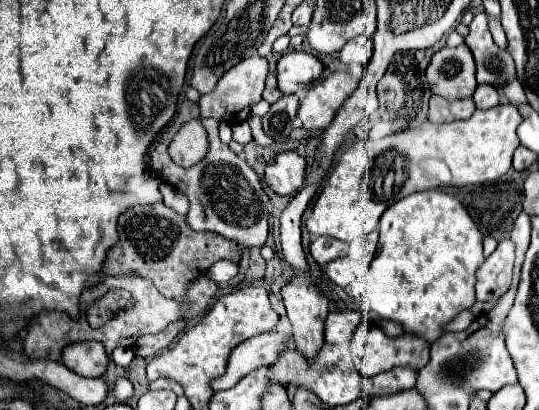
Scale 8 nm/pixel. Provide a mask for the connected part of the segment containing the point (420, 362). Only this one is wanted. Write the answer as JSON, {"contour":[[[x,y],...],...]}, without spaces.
{"contour":[[[362,321],[358,325],[358,329],[354,331],[350,351],[352,351],[352,361],[354,361],[356,369],[364,377],[374,377],[374,375],[378,375],[382,371],[390,371],[392,367],[398,367],[398,365],[410,365],[414,369],[422,369],[430,359],[430,343],[426,343],[426,339],[422,339],[418,335],[410,335],[410,333],[404,333],[404,335],[392,339],[378,325],[366,323],[366,321]]]}

